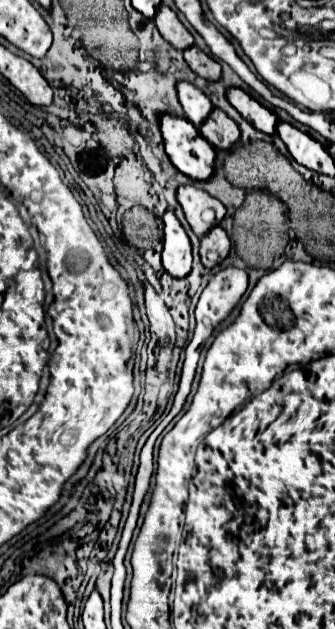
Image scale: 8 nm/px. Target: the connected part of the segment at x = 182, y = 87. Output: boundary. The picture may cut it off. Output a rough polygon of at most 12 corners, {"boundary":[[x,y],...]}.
{"boundary":[[178,84],[178,98],[186,118],[200,124],[214,110],[202,90]]}

